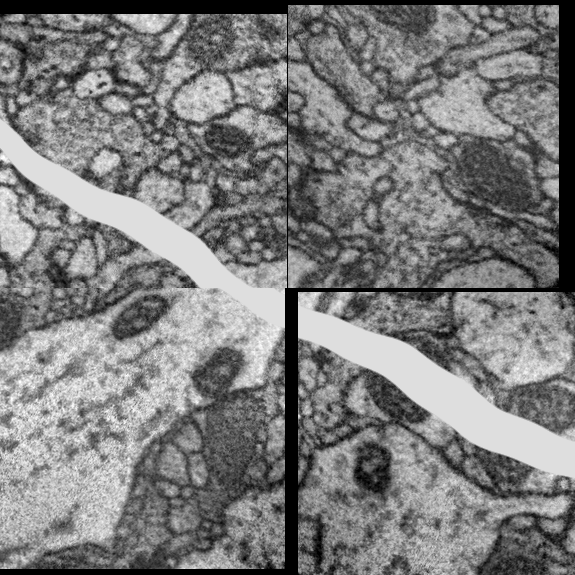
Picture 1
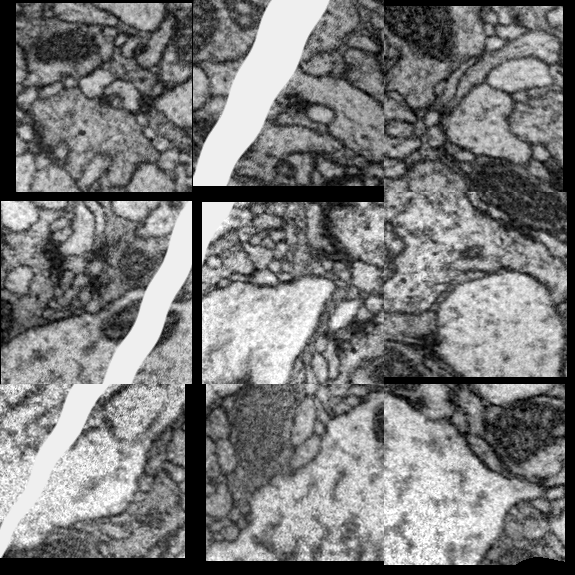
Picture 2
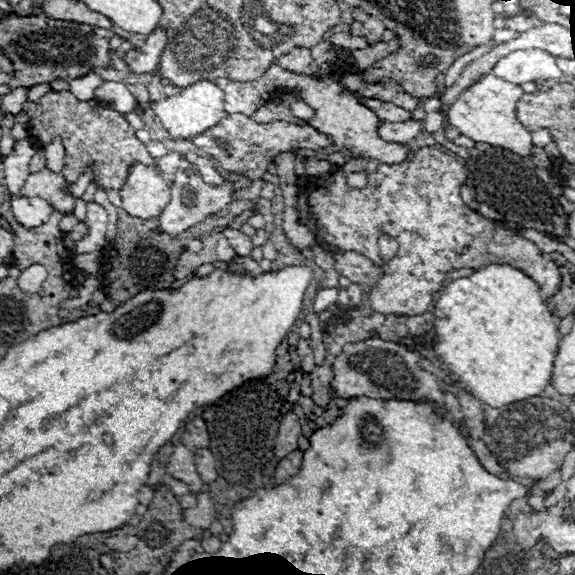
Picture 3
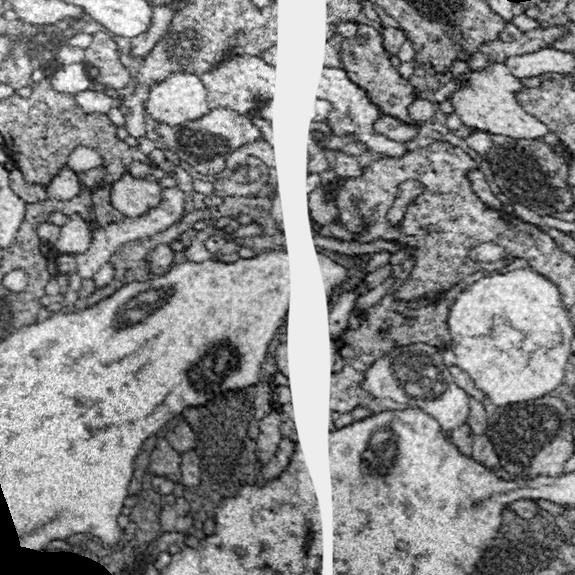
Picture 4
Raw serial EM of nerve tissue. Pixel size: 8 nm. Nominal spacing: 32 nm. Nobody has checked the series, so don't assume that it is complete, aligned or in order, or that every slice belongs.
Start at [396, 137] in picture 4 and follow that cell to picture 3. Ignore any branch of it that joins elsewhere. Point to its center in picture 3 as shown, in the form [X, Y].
[404, 132]

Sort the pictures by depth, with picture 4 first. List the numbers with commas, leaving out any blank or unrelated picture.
4, 1, 2, 3

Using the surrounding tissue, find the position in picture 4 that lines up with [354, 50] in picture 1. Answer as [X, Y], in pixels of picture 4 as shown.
[392, 50]

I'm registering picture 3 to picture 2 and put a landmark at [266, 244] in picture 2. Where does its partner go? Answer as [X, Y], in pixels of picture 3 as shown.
[244, 228]

